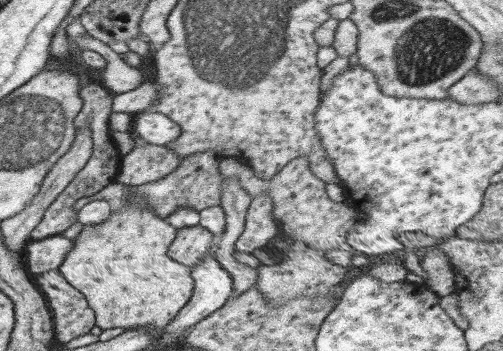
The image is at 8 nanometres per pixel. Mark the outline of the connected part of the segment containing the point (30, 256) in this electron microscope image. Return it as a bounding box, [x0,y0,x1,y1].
[24,234,73,275]

